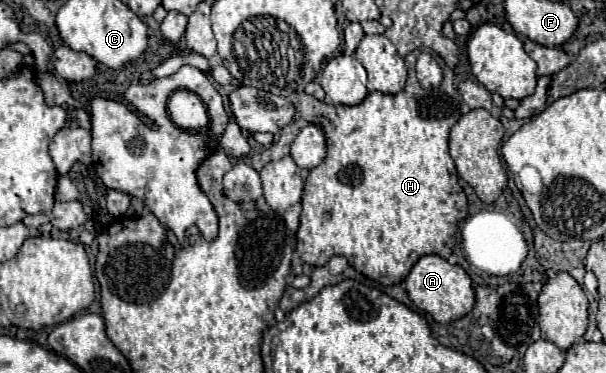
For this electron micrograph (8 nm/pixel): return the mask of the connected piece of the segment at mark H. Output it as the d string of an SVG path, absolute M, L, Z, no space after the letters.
M421 50L417 52L411 52L407 58L405 58L405 64L407 64L407 70L409 70L409 76L407 76L407 86L399 92L399 94L383 94L383 92L371 92L361 104L357 106L333 106L333 104L327 104L327 102L321 102L313 96L307 96L307 94L301 94L299 96L299 104L295 104L297 108L297 114L295 114L295 122L291 122L289 126L285 126L277 140L273 142L273 146L261 154L255 154L253 156L253 168L259 172L263 168L263 162L271 162L271 160L279 160L281 156L287 154L289 146L291 146L291 140L293 140L293 134L297 134L305 124L309 122L315 122L319 124L323 130L325 130L325 136L327 136L327 156L325 160L309 172L307 180L305 180L305 190L303 190L303 214L301 214L301 226L297 230L297 254L301 256L301 260L305 264L311 264L311 266L323 266L325 262L329 262L331 256L345 256L353 268L361 274L365 274L367 278L373 278L377 280L381 276L381 284L383 286L393 286L393 284L399 284L401 280L405 280L405 276L409 274L409 270L413 268L413 264L425 256L425 254L437 254L441 258L449 258L451 256L451 250L453 250L453 232L457 230L457 222L463 220L467 216L467 198L465 198L465 192L463 188L459 186L459 176L457 176L457 168L453 164L453 158L449 156L449 130L451 126L459 120L461 116L461 110L459 110L459 102L455 96L449 96L441 90L423 90L415 78L415 60L417 56L421 54Z

